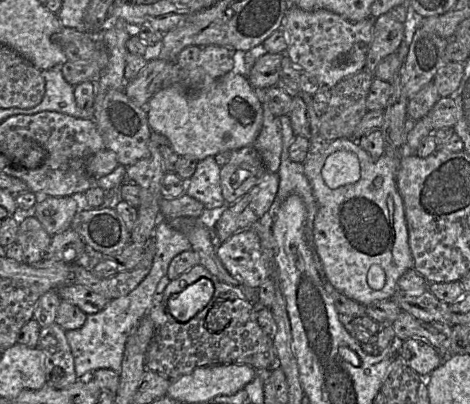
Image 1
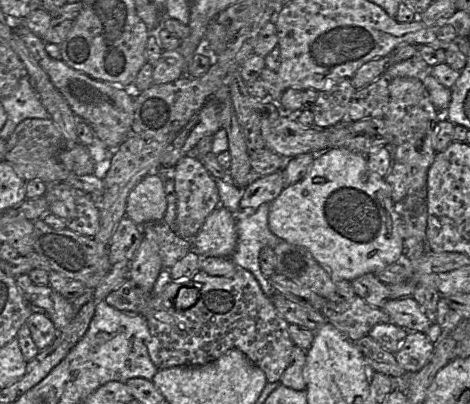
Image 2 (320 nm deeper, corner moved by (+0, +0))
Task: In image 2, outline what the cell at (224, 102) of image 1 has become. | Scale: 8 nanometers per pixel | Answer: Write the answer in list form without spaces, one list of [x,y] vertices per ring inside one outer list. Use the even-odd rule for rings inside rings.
[[[345,148],[319,153],[306,176],[286,186],[269,206],[268,226],[271,232],[281,241],[307,249],[336,280],[351,282],[367,273],[377,274],[403,258],[401,216],[395,210],[391,188],[385,178],[369,171],[366,157]],[[316,177],[323,178],[323,183],[314,183]]]

